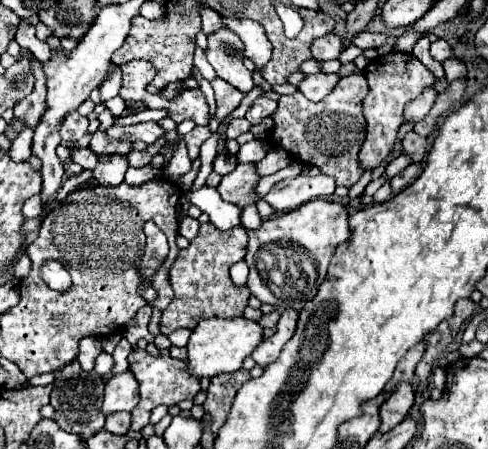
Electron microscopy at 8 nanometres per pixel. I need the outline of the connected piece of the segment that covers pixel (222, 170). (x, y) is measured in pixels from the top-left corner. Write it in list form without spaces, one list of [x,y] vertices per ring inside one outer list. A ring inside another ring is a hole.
[[[219,152],[217,158],[215,158],[215,162],[213,162],[213,170],[217,174],[221,174],[221,176],[233,172],[235,166],[237,166],[237,158],[233,154],[229,154],[229,152]]]

